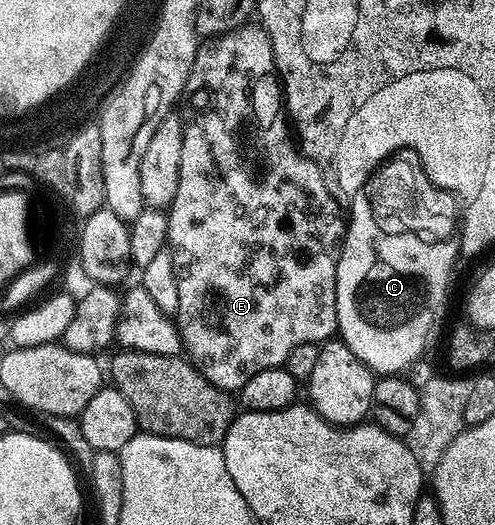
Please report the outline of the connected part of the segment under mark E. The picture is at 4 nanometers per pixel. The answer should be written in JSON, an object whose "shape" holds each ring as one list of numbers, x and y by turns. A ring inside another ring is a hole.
{"shape":[[246,24,238,26,236,30,226,34,219,34,215,38,204,39,197,48,191,78,194,83,197,81,202,87,206,84,213,84,215,88,219,88,219,92,223,92,221,108,223,108,227,120,233,120,233,132,235,132,235,138,239,138,239,148,241,150,239,150,239,154,213,152,217,148,211,148,211,140,207,138,207,134,211,134,211,130,209,132,203,130,207,126,201,126,203,134,199,132,199,136,186,136,186,134,182,136,179,188,178,192,175,193,175,200,167,208,168,241,178,251,181,249,189,257,189,263,185,266,185,274,183,270,183,273,177,279,175,325,181,336,181,345,184,353,188,355,193,365,200,370,201,375,212,386,218,386,220,390,240,392,243,384,247,384,247,380,251,380,251,376,284,364,291,352,291,348,295,348,301,342,321,344,334,337,337,330,337,255,347,229,347,218,344,213,341,215,341,206,337,203,338,195,334,193,331,186,331,191,329,191,329,186,325,183,324,176,321,175,322,167,314,162,312,158,305,157,291,137,291,126,287,121,287,110,283,105,283,87,279,81,277,66,273,63,271,40,267,36,265,29,257,24],[217,162,219,162,219,176,209,176,211,172,215,172,215,164]]}

